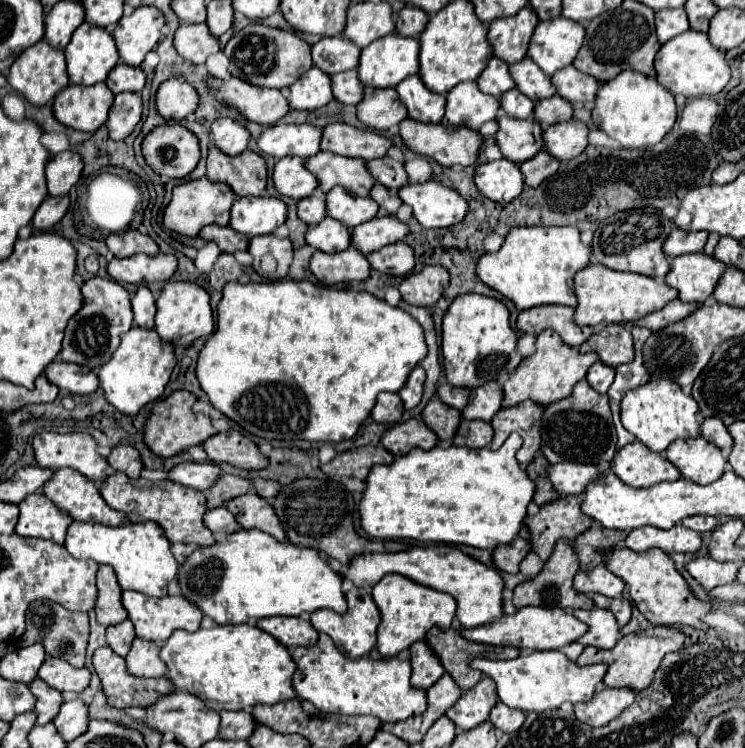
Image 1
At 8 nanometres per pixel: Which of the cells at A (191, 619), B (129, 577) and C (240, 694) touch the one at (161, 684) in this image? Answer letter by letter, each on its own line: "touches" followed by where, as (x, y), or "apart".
A: apart
B: apart
C: touches (172, 682)

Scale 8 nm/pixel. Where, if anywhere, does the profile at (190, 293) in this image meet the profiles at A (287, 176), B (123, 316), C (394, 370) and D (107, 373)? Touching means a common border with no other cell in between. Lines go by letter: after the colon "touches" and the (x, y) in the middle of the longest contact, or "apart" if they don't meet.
A: apart
B: apart
C: touches (212, 332)
D: touches (164, 340)

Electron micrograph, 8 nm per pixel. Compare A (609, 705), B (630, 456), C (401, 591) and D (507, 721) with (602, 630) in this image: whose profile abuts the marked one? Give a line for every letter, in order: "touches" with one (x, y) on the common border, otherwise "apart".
A: apart
B: apart
C: apart
D: apart

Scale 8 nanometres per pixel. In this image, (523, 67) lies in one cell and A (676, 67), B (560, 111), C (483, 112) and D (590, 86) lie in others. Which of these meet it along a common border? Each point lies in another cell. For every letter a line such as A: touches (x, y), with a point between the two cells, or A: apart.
A: apart
B: touches (545, 97)
C: apart
D: touches (552, 84)

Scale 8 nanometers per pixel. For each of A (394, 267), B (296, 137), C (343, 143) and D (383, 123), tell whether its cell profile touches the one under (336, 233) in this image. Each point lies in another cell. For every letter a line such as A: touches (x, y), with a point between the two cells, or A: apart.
A: apart
B: apart
C: apart
D: apart

